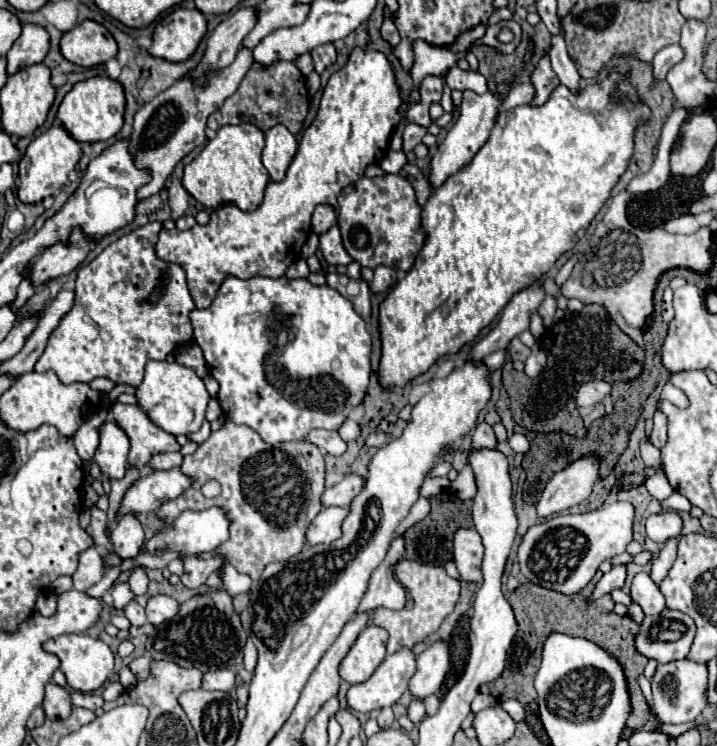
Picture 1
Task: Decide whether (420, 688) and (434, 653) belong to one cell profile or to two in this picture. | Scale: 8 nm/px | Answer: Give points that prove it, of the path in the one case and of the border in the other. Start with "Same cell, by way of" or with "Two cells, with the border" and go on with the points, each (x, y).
Same cell, by way of (428, 665)

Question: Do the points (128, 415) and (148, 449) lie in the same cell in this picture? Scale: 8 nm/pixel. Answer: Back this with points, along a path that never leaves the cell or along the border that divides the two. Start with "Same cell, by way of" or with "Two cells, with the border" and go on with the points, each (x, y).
Same cell, by way of (133, 434)

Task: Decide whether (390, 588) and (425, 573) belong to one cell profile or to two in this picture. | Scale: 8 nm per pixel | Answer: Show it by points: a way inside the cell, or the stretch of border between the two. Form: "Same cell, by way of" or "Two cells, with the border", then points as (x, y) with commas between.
Two cells, with the border (405, 558), (402, 558), (397, 562), (397, 565), (394, 569), (394, 573), (395, 576), (399, 579), (400, 583), (406, 588), (408, 596)

